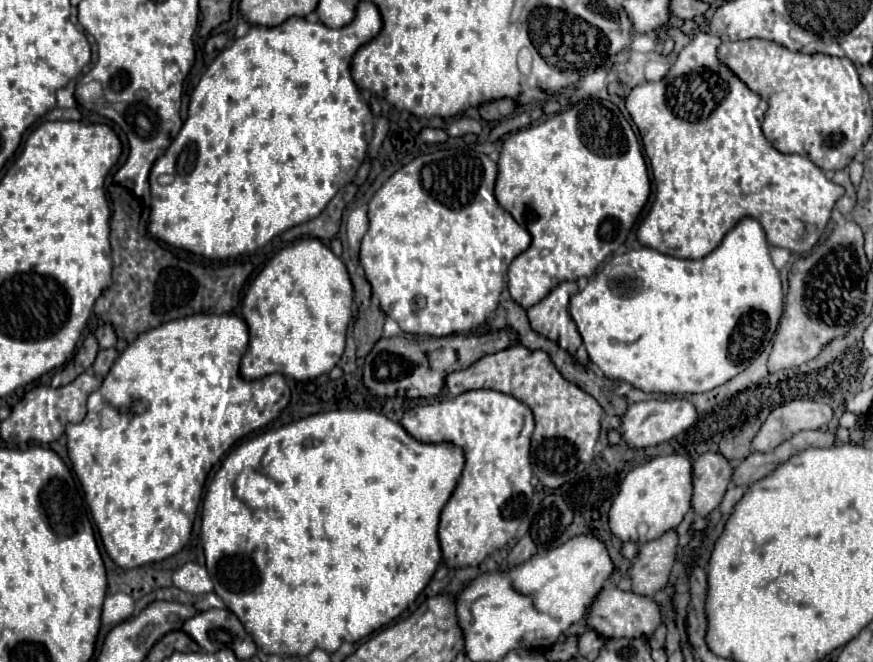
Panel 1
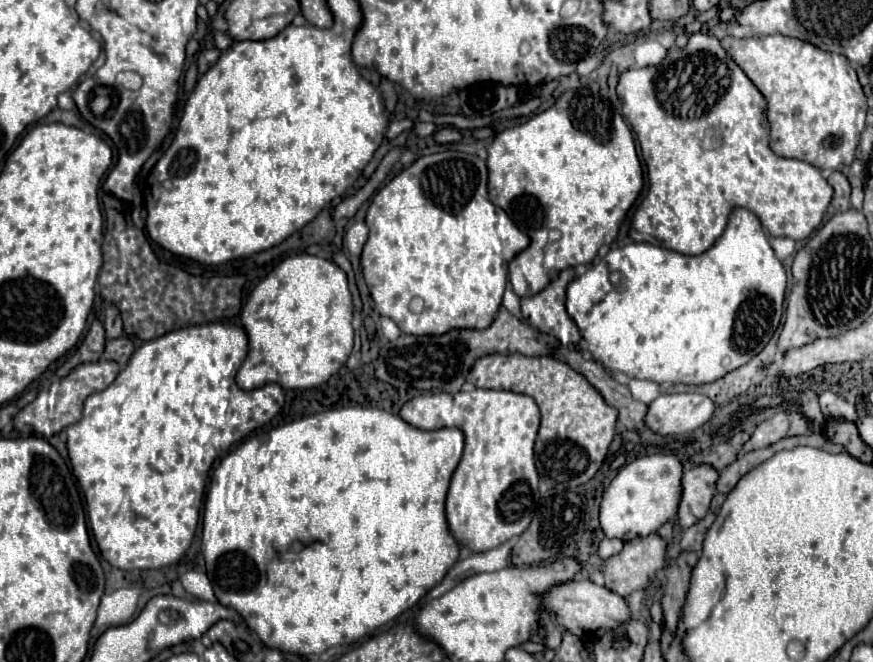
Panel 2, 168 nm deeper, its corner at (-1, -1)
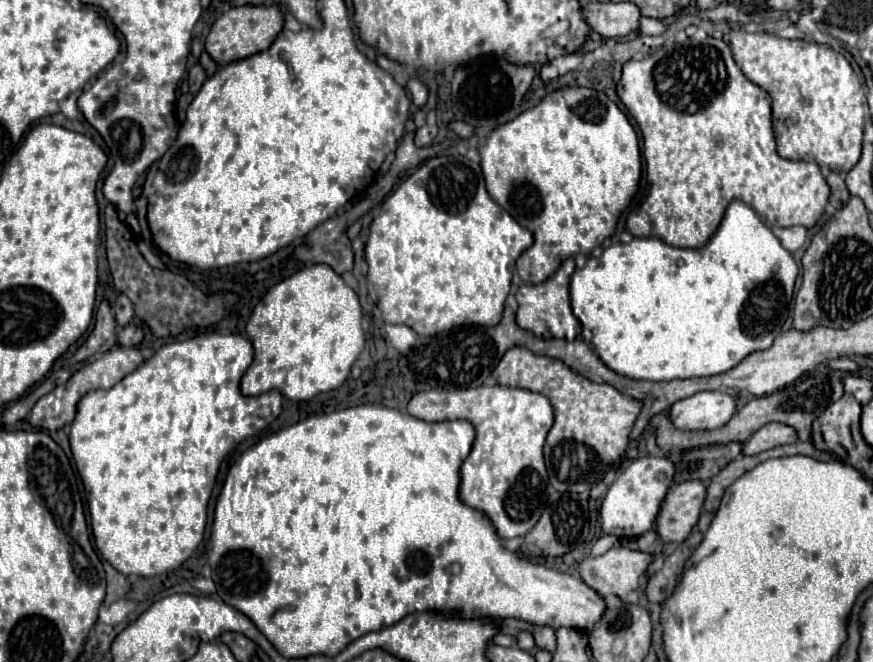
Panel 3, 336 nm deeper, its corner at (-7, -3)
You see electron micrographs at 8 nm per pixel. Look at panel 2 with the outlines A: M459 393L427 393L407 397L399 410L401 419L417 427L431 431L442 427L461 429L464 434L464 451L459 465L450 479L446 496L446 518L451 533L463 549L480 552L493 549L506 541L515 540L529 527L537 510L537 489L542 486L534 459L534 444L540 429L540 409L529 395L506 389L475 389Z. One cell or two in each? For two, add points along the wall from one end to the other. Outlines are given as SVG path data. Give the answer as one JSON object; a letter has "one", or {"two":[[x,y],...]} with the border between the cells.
{"A":"one"}

